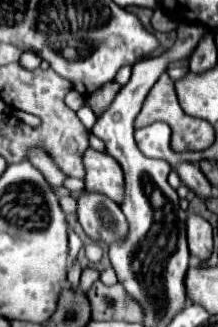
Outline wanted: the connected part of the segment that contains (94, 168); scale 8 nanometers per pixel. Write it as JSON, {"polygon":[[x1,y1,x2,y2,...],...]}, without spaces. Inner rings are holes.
{"polygon":[[89,148,85,152,85,170,85,188,89,192,99,192,117,204,123,202,125,176,119,162,113,156]]}

